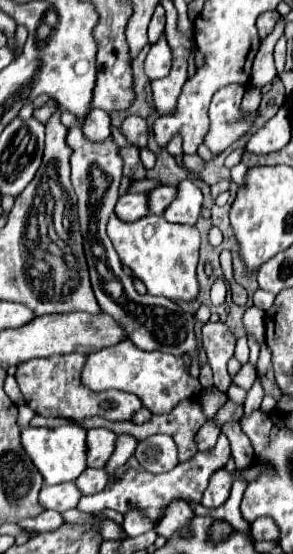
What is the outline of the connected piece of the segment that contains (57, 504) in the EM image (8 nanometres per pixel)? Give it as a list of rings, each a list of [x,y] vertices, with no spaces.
[[[59,483],[59,485],[45,485],[41,489],[39,501],[43,503],[45,509],[53,509],[53,511],[67,511],[77,507],[81,499],[81,491],[77,489],[75,483]]]

